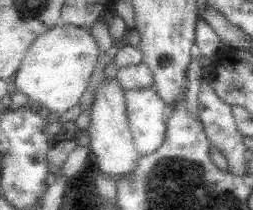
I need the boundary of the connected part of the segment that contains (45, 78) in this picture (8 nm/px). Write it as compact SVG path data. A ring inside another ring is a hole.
M60 23L38 34L16 71L16 89L39 102L39 109L50 109L58 115L81 102L101 50L90 28Z

